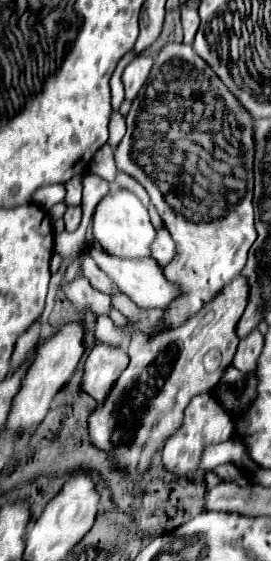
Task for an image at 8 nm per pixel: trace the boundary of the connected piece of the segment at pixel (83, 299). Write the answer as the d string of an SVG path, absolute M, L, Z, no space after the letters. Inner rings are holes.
M76 277L68 287L64 287L64 295L76 305L76 309L90 309L90 311L100 311L102 315L110 315L112 301L110 297L98 293L86 277Z

